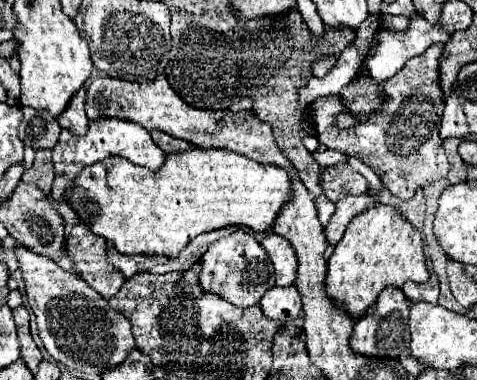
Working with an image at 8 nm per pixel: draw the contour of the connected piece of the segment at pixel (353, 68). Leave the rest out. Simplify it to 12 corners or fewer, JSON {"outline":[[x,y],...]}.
{"outline":[[368,16],[324,78],[298,90],[298,106],[338,94],[370,54],[378,18]]}

